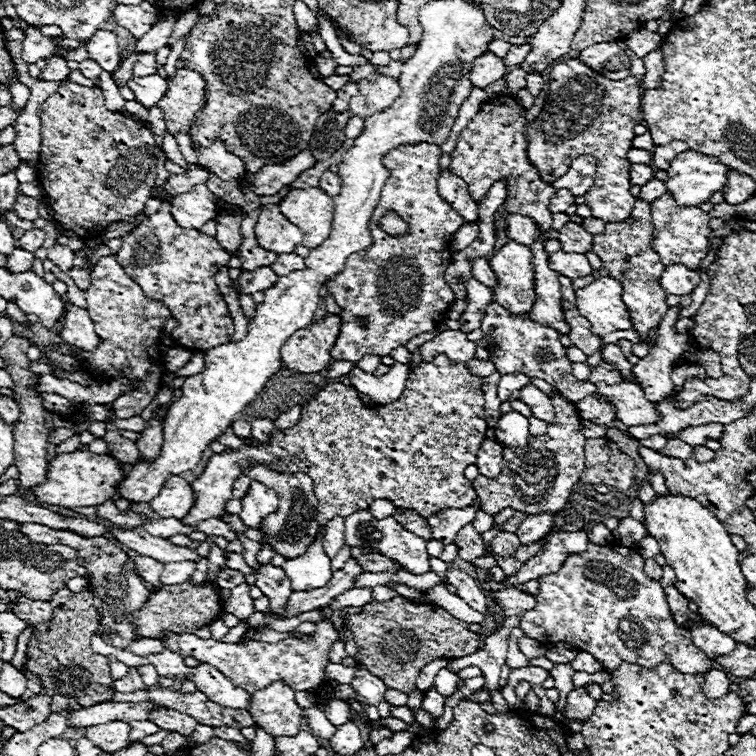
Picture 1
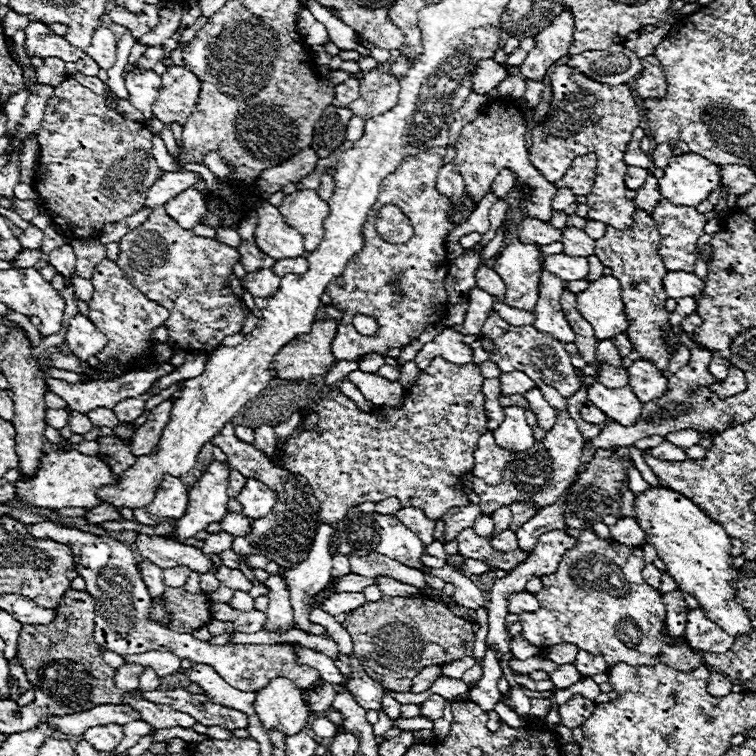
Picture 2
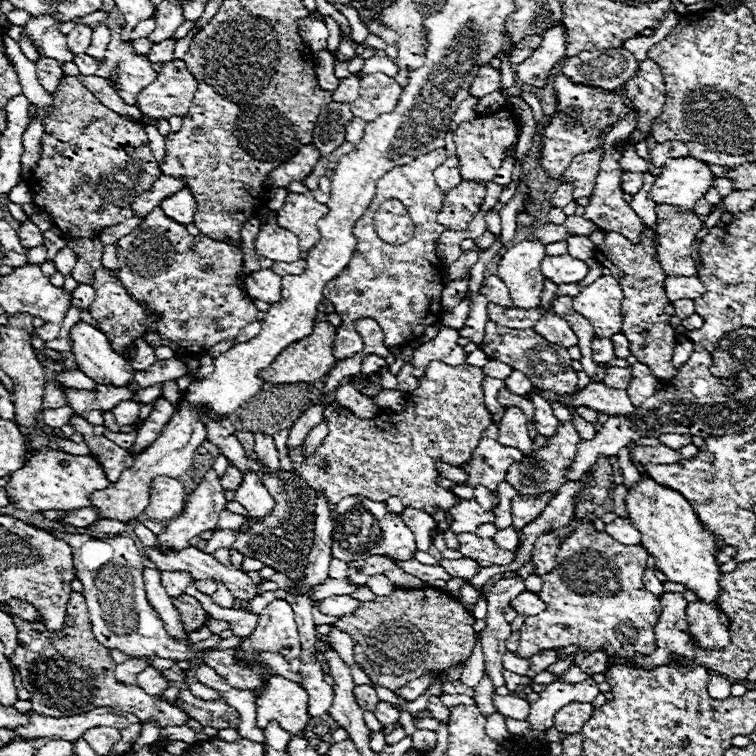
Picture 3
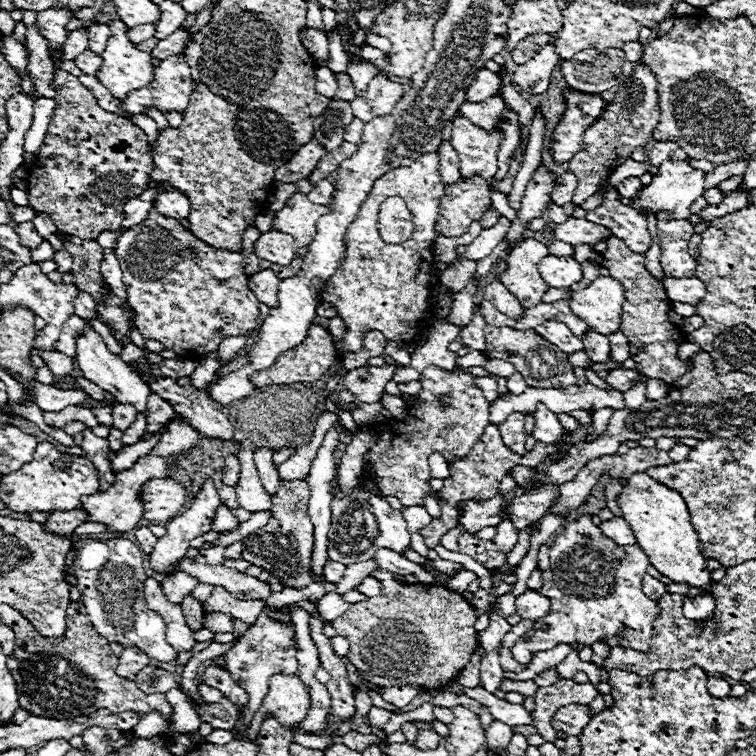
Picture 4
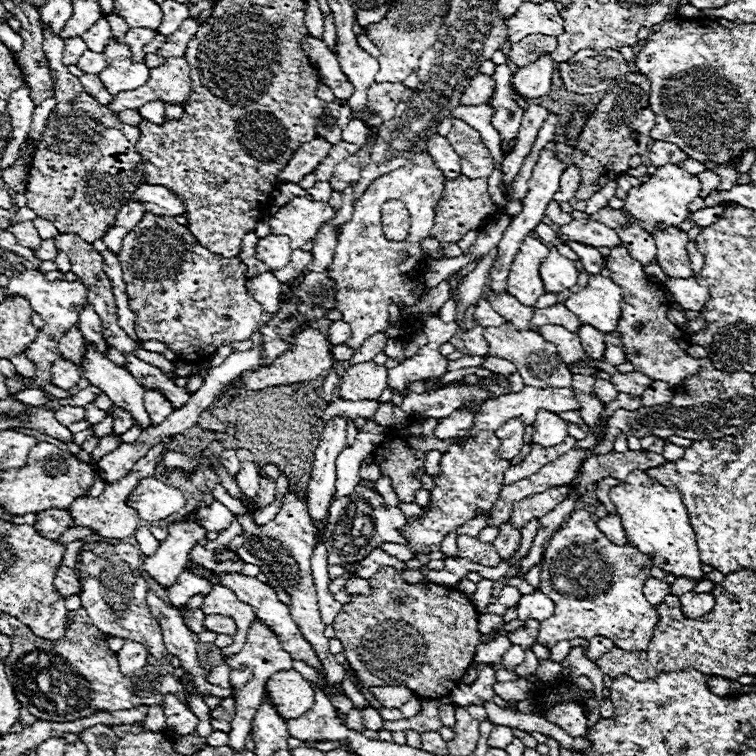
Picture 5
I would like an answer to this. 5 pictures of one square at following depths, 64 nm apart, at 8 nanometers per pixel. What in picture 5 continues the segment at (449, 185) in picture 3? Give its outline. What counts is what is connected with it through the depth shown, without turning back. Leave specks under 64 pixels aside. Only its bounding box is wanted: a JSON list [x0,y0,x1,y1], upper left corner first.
[428,134,460,180]

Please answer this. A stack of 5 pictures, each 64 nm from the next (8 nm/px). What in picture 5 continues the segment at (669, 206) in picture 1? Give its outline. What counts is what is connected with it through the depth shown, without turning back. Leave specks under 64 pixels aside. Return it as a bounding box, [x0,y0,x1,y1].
[654,226,694,278]

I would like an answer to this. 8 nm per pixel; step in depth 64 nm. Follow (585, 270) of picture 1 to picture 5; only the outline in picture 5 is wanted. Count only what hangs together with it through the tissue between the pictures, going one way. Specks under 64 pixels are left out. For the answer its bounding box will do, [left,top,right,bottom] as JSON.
[540,246,578,292]

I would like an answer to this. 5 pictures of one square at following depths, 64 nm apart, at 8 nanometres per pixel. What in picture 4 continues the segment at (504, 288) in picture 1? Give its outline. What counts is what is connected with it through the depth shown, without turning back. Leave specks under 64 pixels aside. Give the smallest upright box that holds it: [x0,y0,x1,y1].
[500,238,548,308]

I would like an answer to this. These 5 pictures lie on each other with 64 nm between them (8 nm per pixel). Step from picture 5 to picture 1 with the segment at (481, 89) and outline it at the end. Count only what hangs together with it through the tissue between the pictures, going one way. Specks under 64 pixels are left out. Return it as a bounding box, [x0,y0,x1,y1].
[470,52,506,88]

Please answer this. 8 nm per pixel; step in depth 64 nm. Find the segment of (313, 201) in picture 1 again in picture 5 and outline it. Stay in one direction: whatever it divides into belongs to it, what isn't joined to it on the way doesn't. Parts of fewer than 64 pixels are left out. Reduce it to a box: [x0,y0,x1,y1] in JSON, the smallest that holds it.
[272,196,334,248]

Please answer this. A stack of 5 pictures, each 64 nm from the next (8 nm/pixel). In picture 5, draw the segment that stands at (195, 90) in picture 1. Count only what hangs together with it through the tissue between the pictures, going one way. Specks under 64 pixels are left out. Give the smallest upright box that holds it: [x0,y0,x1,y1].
[108,58,192,114]

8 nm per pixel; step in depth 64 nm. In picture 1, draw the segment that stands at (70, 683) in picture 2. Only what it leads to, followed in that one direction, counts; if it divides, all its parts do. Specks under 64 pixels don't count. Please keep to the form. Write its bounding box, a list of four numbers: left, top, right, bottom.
[28,588,198,736]

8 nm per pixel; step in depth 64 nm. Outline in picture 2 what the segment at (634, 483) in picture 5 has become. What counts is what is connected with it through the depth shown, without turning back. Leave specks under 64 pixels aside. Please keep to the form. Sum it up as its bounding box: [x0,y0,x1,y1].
[636,488,752,638]

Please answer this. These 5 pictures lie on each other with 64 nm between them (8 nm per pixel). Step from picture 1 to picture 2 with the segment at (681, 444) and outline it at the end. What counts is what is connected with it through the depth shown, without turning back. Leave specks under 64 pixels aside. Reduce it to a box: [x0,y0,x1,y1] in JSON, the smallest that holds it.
[646,442,686,462]

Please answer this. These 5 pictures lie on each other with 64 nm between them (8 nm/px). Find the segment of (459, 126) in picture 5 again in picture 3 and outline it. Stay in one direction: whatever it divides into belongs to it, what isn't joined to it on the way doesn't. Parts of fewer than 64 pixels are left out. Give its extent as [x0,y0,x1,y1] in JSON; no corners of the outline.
[454,106,518,182]

